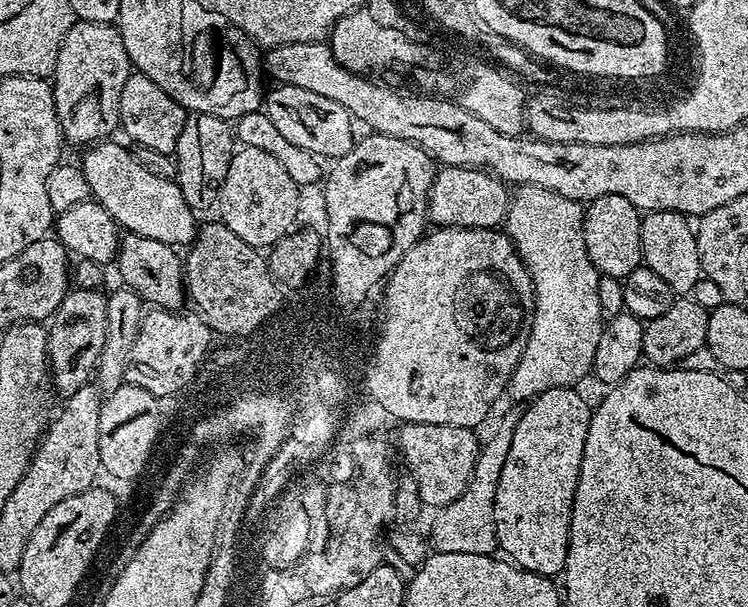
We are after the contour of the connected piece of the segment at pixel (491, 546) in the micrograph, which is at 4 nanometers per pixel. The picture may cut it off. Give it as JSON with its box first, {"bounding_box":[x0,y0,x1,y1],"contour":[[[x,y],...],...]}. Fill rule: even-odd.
{"bounding_box":[428,401,527,555],"contour":[[[515,401],[514,403],[511,403],[510,406],[511,407],[501,416],[500,420],[497,422],[492,436],[488,440],[485,439],[485,442],[481,445],[481,450],[478,455],[477,464],[475,465],[474,475],[469,481],[468,490],[462,493],[462,495],[459,496],[457,500],[452,502],[450,506],[439,509],[433,515],[435,516],[435,518],[432,522],[432,528],[430,530],[430,538],[428,534],[428,540],[431,540],[432,542],[431,549],[433,551],[440,553],[464,553],[464,554],[482,554],[482,555],[493,555],[497,551],[499,544],[497,542],[497,522],[494,520],[494,502],[496,501],[497,496],[498,480],[501,477],[502,467],[504,467],[506,464],[506,457],[510,452],[510,445],[513,442],[514,438],[514,430],[518,428],[518,423],[521,422],[522,416],[523,414],[525,414],[527,403],[525,401]]]}

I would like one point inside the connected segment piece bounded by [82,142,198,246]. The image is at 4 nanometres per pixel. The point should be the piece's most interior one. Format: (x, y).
(144, 205)

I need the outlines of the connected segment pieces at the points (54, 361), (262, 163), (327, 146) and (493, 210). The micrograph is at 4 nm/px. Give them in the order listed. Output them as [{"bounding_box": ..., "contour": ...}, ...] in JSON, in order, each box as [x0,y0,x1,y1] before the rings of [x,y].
[{"bounding_box":[48,289,107,396],"contour":[[[73,289],[51,317],[48,333],[49,371],[53,385],[69,396],[89,383],[106,342],[107,295],[99,289]]]},{"bounding_box":[219,147,301,249],"contour":[[[237,147],[220,187],[219,219],[251,248],[271,249],[293,231],[301,191],[294,178],[290,178],[290,174],[282,170],[282,165],[271,154],[266,154],[266,150]]]},{"bounding_box":[262,84,353,158],"contour":[[[276,84],[272,89],[267,89],[263,97],[262,110],[289,142],[294,142],[294,146],[302,146],[302,150],[312,152],[315,156],[337,158],[346,155],[353,148],[352,116],[346,110],[346,106],[338,106],[338,102],[322,98],[322,94],[314,94],[298,86]]]},{"bounding_box":[428,167,508,229],"contour":[[[441,167],[428,196],[428,219],[441,228],[499,229],[508,219],[507,190],[505,181],[483,168]]]}]

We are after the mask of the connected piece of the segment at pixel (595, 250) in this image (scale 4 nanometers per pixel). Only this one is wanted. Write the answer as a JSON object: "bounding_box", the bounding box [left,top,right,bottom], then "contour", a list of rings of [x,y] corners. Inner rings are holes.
{"bounding_box":[583,194,644,281],"contour":[[[602,194],[587,201],[583,214],[584,241],[590,262],[601,276],[613,276],[616,280],[623,281],[642,264],[644,258],[640,237],[640,209],[634,206],[634,202],[622,198],[622,194]]]}

